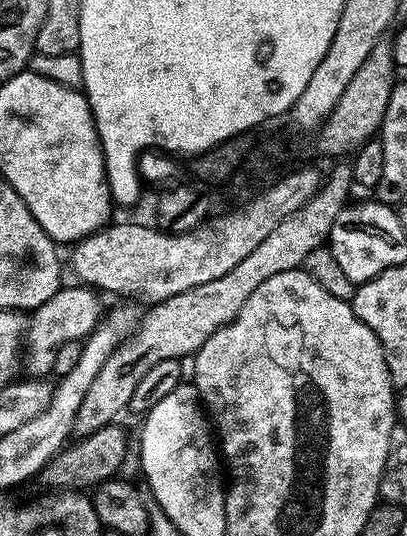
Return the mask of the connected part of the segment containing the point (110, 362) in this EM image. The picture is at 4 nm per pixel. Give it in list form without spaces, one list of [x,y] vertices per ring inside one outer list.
[[[339,160],[335,167],[320,181],[319,191],[316,192],[293,216],[285,216],[241,264],[233,264],[225,276],[217,276],[217,280],[209,280],[200,286],[189,288],[163,302],[154,303],[151,311],[144,313],[139,319],[138,329],[127,338],[105,361],[101,372],[94,377],[81,408],[76,412],[74,437],[76,439],[89,436],[97,432],[102,426],[112,425],[122,410],[126,411],[131,404],[131,397],[141,384],[145,372],[153,368],[153,364],[161,364],[161,360],[183,360],[193,356],[225,324],[229,324],[245,308],[245,300],[265,284],[277,272],[289,272],[302,267],[305,256],[313,252],[313,248],[324,245],[331,237],[333,220],[341,216],[344,206],[348,205],[352,197],[353,179],[351,176],[351,163]]]

